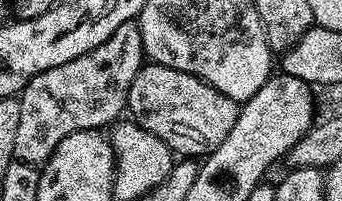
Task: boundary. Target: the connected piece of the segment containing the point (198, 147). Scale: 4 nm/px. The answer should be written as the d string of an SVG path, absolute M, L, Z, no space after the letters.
M148 62L142 67L127 91L126 110L129 115L131 111L130 118L153 133L153 137L161 137L161 141L165 141L172 152L183 157L202 156L208 149L218 145L233 129L239 109L240 104L225 97L225 93L189 73L169 69L160 63Z

